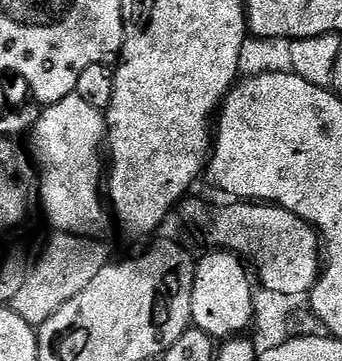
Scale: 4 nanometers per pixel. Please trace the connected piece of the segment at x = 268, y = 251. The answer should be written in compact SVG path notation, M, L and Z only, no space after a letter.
M189 198L183 204L185 221L193 223L198 230L204 231L205 237L212 242L213 248L227 249L232 254L247 260L254 268L255 278L261 288L273 290L280 297L286 297L286 295L307 296L311 292L322 270L322 240L320 232L315 227L311 227L305 219L263 201L228 201L225 207L211 207L210 204L203 203L200 199L191 199Z

